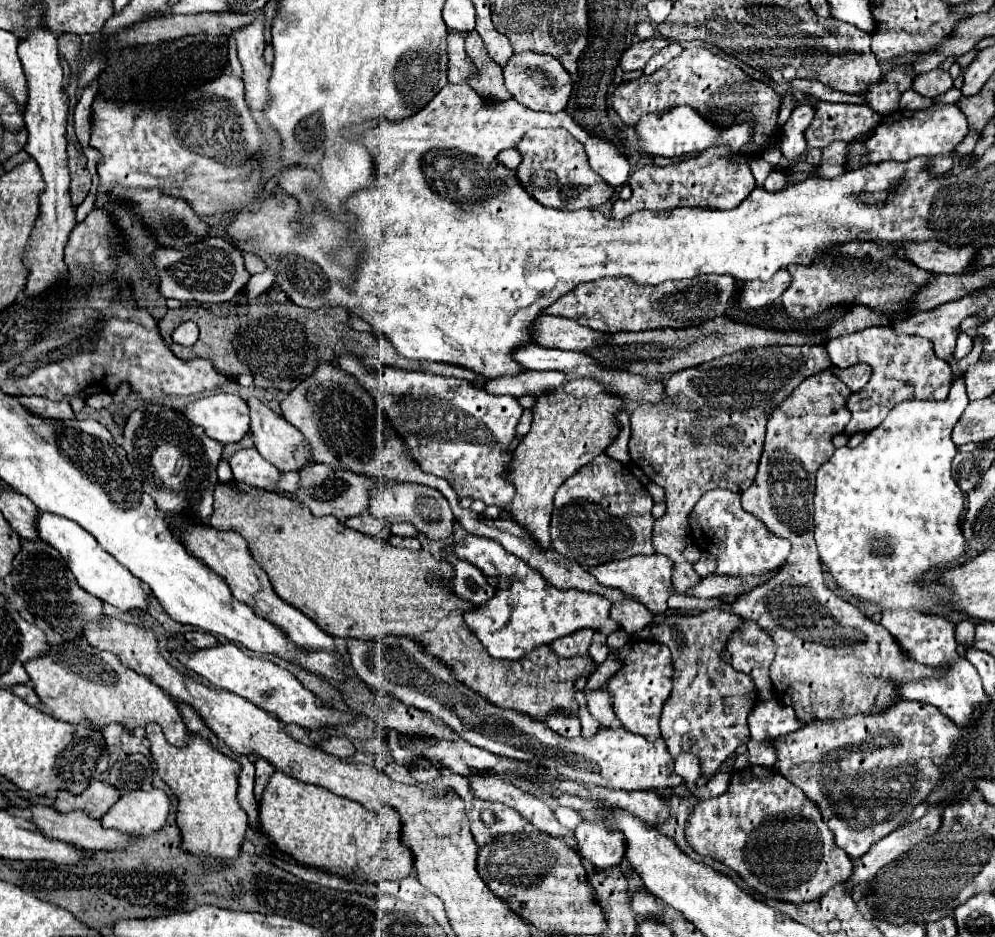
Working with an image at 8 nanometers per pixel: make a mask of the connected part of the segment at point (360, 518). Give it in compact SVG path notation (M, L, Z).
M365 513L365 515L357 515L357 517L349 517L349 519L345 521L345 525L347 525L349 529L355 529L355 531L363 533L363 535L375 537L375 535L387 525L387 521L385 521L385 519L377 519L377 517L373 517L371 513Z

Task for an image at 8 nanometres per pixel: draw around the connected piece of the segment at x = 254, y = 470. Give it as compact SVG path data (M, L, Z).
M255 447L241 449L229 459L235 481L275 491L281 479L281 471L259 455Z

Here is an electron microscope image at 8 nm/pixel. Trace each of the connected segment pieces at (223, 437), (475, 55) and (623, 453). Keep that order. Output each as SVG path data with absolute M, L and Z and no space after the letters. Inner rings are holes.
M231 393L195 399L181 413L219 443L237 443L249 431L249 407L241 397Z
M467 33L467 35L465 35L465 51L467 51L469 59L475 63L475 67L477 67L479 71L487 69L487 67L493 63L493 61L489 59L487 51L485 51L485 43L483 43L483 39L481 39L479 33Z
M619 411L617 413L617 423L619 423L619 433L613 439L613 443L605 449L605 455L609 455L611 459L617 459L619 463L629 465L629 451L627 451L627 443L629 443L629 413L627 411Z

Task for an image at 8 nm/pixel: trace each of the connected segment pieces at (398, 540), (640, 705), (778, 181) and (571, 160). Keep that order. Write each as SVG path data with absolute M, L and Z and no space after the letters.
M391 535L389 543L397 545L397 547L403 547L403 549L413 549L413 551L421 549L421 543L415 537L397 537L397 535Z
M631 637L623 647L611 649L609 655L621 661L619 671L605 683L605 691L613 697L613 711L623 727L631 733L645 735L647 739L657 739L659 731L659 715L665 699L671 693L671 653L667 645L655 643L651 639L635 639Z
M773 171L773 173L765 179L765 183L763 183L763 187L765 187L767 191L781 191L785 185L787 185L787 181L785 181L785 177L783 177L779 171Z
M531 129L517 145L523 155L517 175L525 189L545 207L553 209L595 209L611 199L615 189L605 183L587 163L583 145L567 129Z

